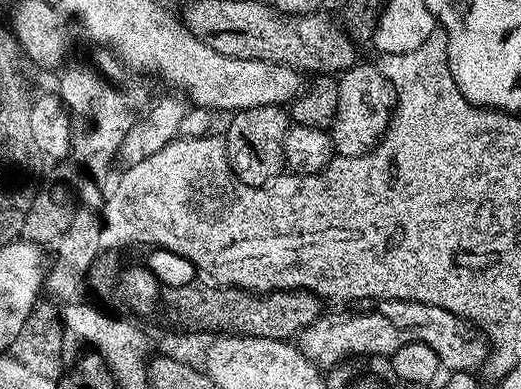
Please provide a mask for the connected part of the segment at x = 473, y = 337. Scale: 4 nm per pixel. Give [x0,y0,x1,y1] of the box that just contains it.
[298,301,490,371]

